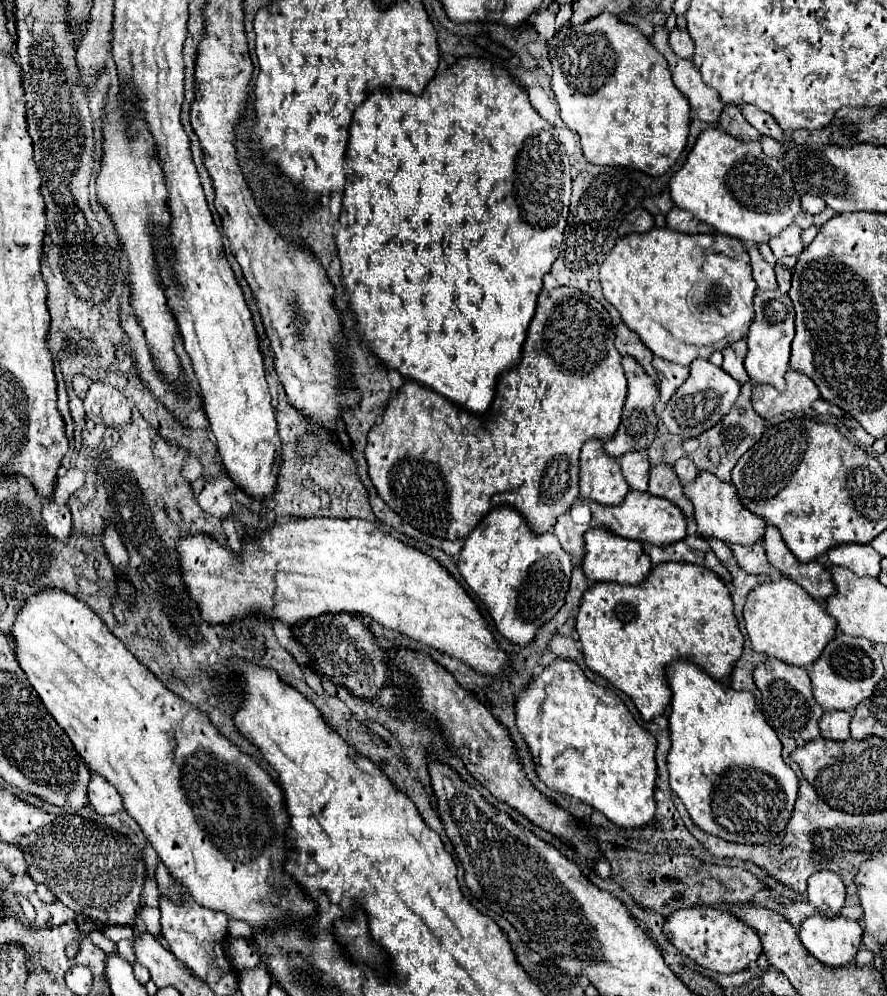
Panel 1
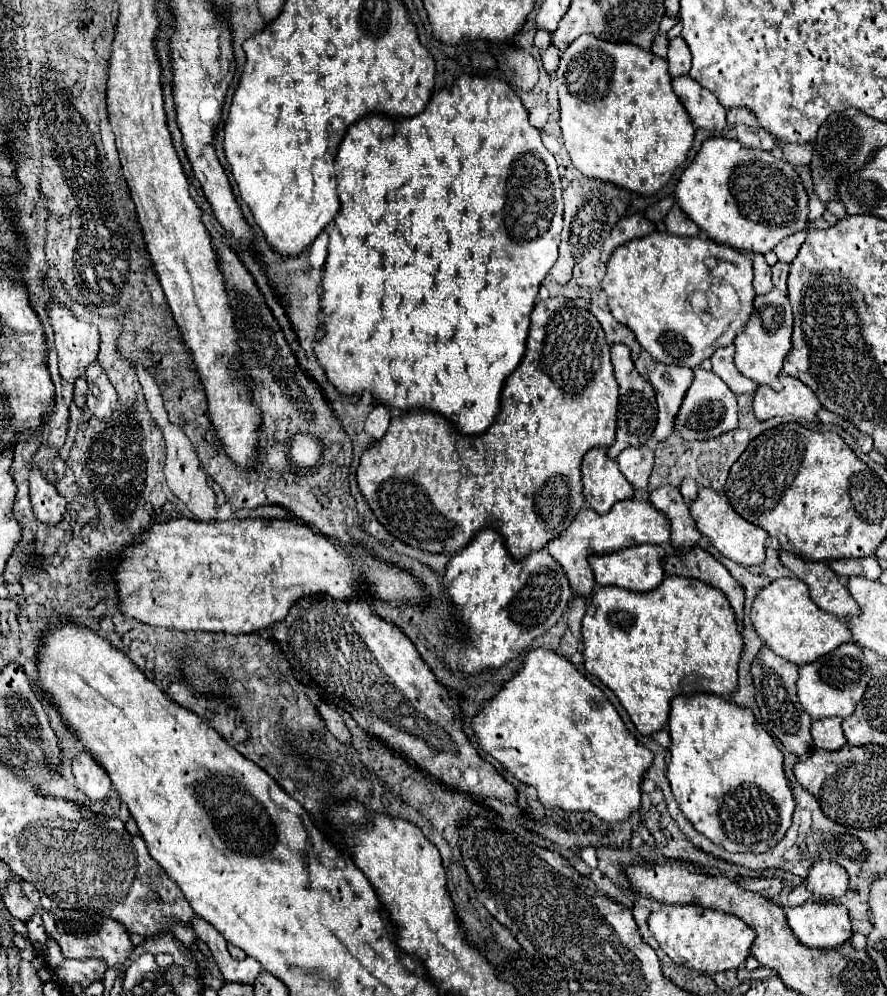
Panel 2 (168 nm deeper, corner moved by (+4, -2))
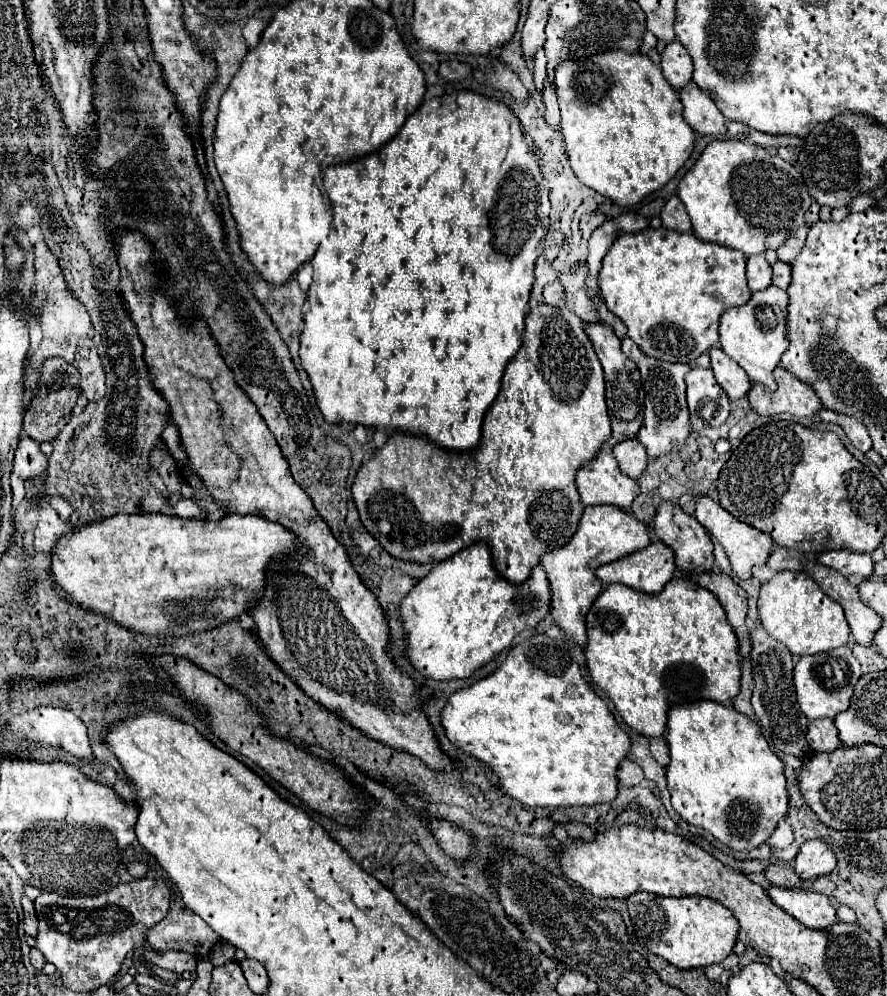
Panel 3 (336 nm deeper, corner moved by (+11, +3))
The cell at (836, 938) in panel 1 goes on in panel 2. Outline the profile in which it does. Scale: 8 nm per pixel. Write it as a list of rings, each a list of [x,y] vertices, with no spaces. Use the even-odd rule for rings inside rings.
[[[805,902],[787,910],[787,922],[801,944],[809,948],[837,948],[851,938],[847,908],[839,902]]]

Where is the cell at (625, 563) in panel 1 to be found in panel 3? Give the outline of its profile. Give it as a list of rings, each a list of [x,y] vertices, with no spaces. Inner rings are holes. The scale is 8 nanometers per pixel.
[[[652,543],[618,561],[600,565],[594,573],[602,583],[622,583],[644,593],[660,591],[674,575],[674,553],[664,543]]]

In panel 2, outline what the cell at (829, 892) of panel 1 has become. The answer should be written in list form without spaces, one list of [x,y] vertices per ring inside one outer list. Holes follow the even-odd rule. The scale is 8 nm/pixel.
[[[815,860],[809,868],[807,890],[815,900],[837,900],[847,892],[847,884],[847,872],[835,862]]]

